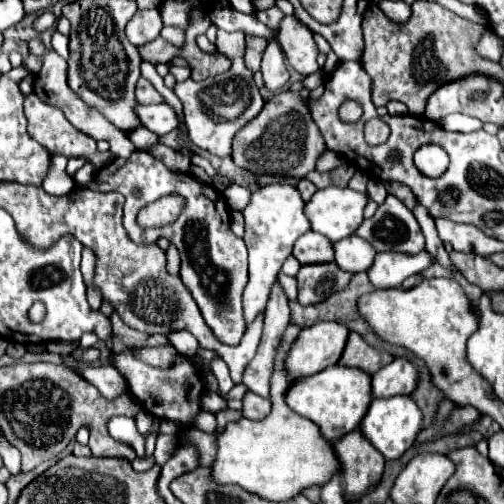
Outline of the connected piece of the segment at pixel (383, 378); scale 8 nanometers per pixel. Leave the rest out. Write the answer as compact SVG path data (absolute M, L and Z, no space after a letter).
M394 359L372 375L372 397L408 395L416 387L416 367L406 359Z

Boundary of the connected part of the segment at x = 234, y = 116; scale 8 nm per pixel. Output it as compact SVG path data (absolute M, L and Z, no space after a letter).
M218 31L218 39L216 39L216 47L224 47L228 53L228 59L232 61L232 67L218 75L218 77L210 77L206 81L194 81L194 79L186 79L182 83L176 83L174 93L178 95L178 99L184 103L184 117L186 117L186 125L188 125L188 135L192 139L192 143L198 149L204 149L216 157L228 157L232 153L232 139L234 135L262 109L264 101L258 93L258 87L252 81L252 71L244 65L244 37L246 33L242 31L234 31L234 33L224 33Z

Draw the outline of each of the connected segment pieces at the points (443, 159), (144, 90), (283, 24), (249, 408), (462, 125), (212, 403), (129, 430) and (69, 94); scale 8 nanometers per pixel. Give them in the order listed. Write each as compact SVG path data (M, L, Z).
M434 143L422 145L414 153L414 163L426 177L440 177L448 169L448 153Z
M140 77L138 83L136 83L136 101L142 103L142 105L150 105L150 103L162 103L162 97L152 87L152 83L148 79Z
M286 15L280 21L278 35L276 35L288 63L302 75L312 75L318 71L316 63L316 43L312 31L302 25L294 15Z
M246 391L244 399L242 399L244 407L242 407L242 413L246 417L252 417L252 419L262 419L270 413L270 401L266 401L264 397L252 393L252 391Z
M448 115L440 121L440 125L448 131L460 131L460 133L470 133L470 131L478 131L484 127L482 121L472 119L468 115Z
M211 391L204 392L201 397L201 408L213 414L221 411L222 409L226 409L226 400L218 395L219 394Z
M114 416L108 421L108 432L121 443L130 443L130 447L136 449L138 457L144 457L144 435L138 433L134 419L128 417Z
M56 51L46 53L46 57L44 57L44 67L42 67L42 71L36 75L36 79L34 79L34 93L36 93L44 103L62 109L62 113L66 115L66 119L68 119L76 129L80 129L82 133L94 137L96 141L100 141L100 139L110 141L110 151L112 151L116 157L126 159L126 157L130 157L130 153L136 151L136 147L132 145L132 141L130 141L122 131L118 133L118 129L114 129L114 125L110 125L110 121L106 121L106 117L102 117L102 115L100 115L98 111L94 111L94 109L88 109L88 105L82 103L82 99L80 99L74 91L70 91L70 87L66 85L66 61L64 61Z

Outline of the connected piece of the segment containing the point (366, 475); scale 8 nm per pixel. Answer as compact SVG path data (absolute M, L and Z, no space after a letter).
M358 429L332 443L332 449L340 463L346 499L368 493L368 489L380 481L386 461L382 461L382 455L358 433Z

